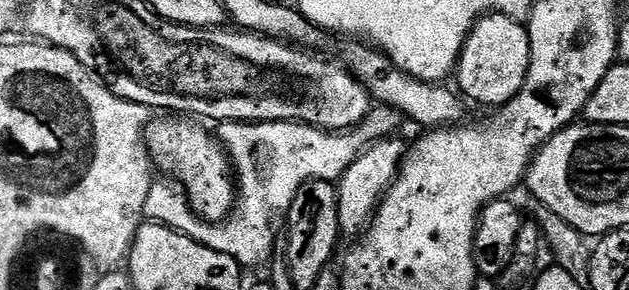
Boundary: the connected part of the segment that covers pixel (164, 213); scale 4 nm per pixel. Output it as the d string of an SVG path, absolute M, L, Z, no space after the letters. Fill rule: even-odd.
M376 106L357 127L346 132L325 132L309 124L297 124L295 120L225 123L218 139L230 157L242 193L242 206L227 220L209 222L196 215L183 188L172 182L156 182L146 198L145 221L173 228L202 246L210 246L210 250L230 254L241 269L260 268L263 264L265 267L277 251L276 227L279 224L281 227L282 217L290 210L300 187L308 180L339 181L365 148L395 133L392 131L396 120L395 108ZM260 160L264 163L264 176L260 173Z

